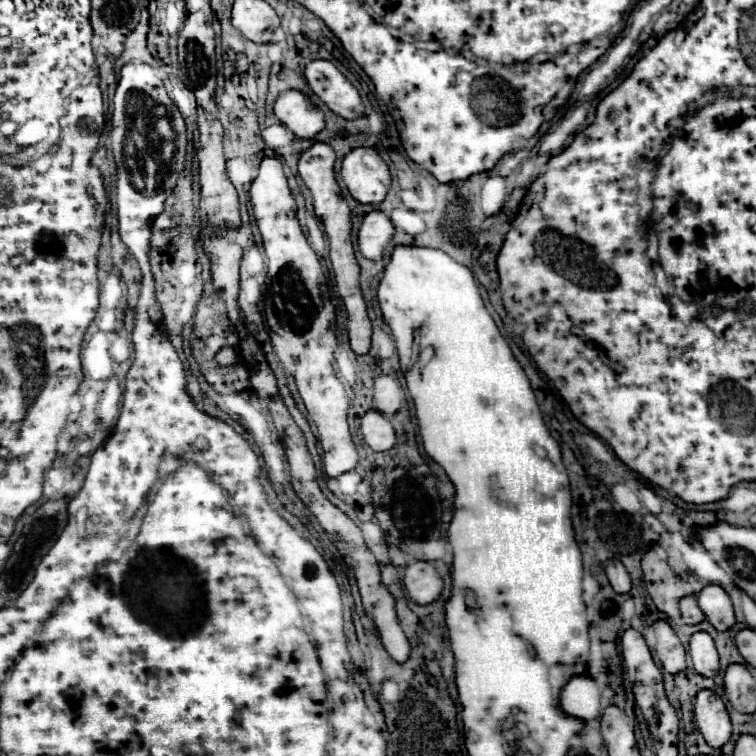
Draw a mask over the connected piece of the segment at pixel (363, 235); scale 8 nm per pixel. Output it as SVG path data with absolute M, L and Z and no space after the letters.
M378 209L370 211L364 217L364 223L358 231L358 249L366 259L382 261L384 249L394 235L392 221Z

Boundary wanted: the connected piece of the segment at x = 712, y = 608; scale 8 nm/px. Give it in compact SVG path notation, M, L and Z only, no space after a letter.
M706 585L698 595L698 603L716 631L728 631L736 623L732 601L720 585Z

